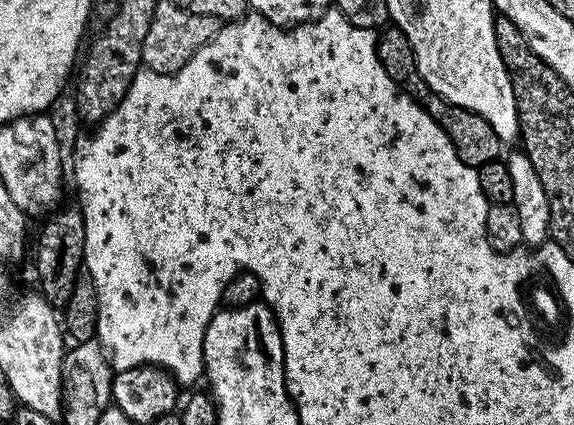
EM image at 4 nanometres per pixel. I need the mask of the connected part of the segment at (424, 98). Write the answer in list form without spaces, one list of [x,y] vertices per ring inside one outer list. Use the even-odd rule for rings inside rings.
[[[390,26],[387,29],[386,33],[378,36],[378,57],[384,70],[393,78],[395,84],[405,86],[409,95],[421,103],[423,109],[428,113],[429,119],[445,130],[446,137],[454,143],[454,149],[457,150],[459,158],[466,164],[481,166],[499,159],[498,151],[504,148],[504,144],[498,139],[496,130],[492,130],[492,126],[487,120],[480,118],[480,114],[469,112],[466,108],[457,108],[455,104],[447,104],[441,96],[433,95],[430,87],[422,81],[422,75],[418,72],[414,61],[414,51],[408,38],[403,36],[402,31],[396,27]]]

